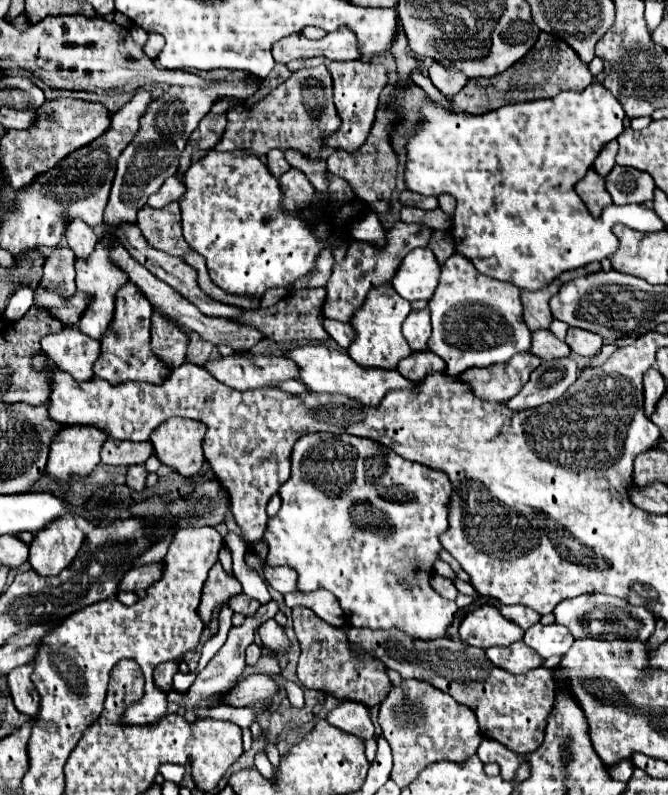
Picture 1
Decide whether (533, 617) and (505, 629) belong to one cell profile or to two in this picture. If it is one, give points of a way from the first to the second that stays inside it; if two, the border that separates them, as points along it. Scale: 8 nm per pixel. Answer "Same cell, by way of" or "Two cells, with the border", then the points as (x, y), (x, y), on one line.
Two cells, with the border (498, 608), (505, 618), (508, 618), (509, 620), (511, 620), (511, 622), (514, 622), (515, 624), (517, 624), (517, 626), (520, 626), (524, 631)

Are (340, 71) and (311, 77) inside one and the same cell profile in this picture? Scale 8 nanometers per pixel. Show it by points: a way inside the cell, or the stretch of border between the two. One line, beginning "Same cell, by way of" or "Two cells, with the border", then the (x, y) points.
Two cells, with the border (324, 146), (325, 140), (337, 132), (342, 124), (341, 117), (338, 115), (334, 103), (332, 78), (325, 64)

